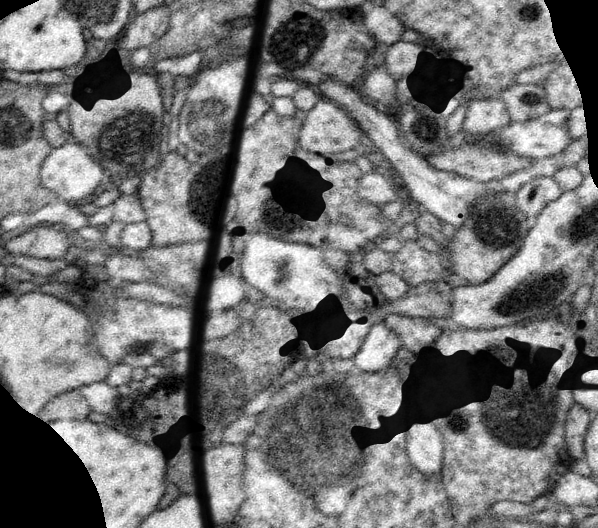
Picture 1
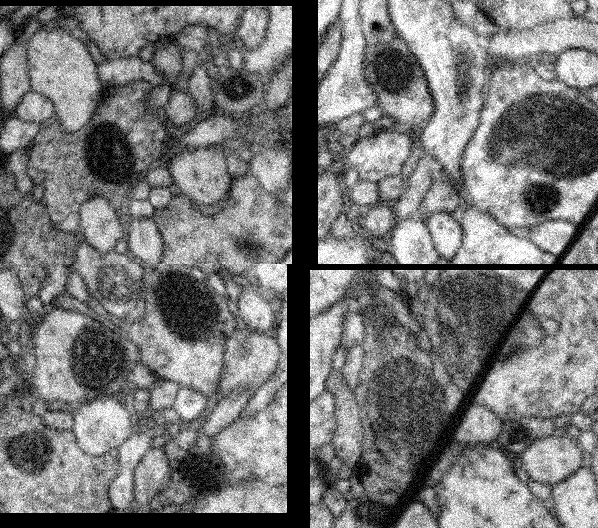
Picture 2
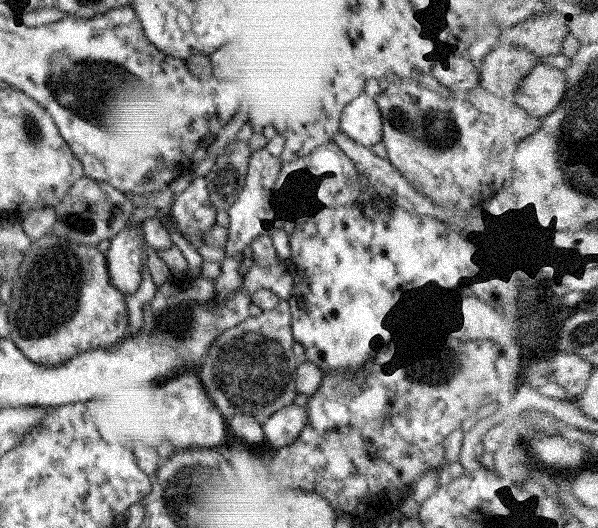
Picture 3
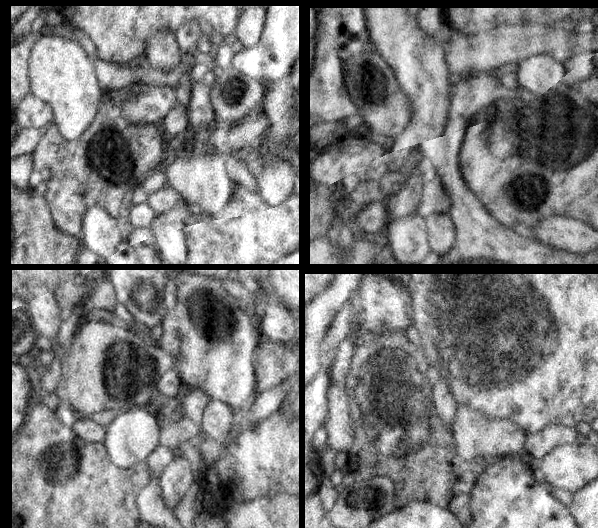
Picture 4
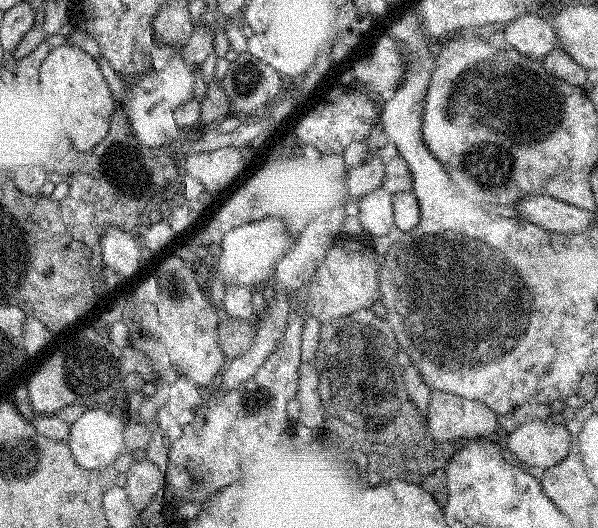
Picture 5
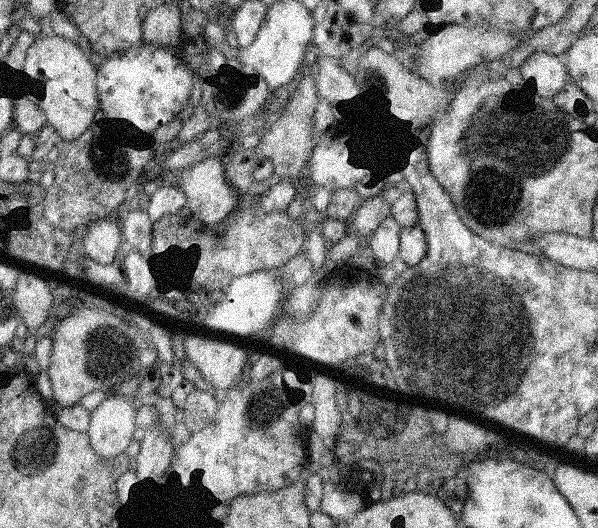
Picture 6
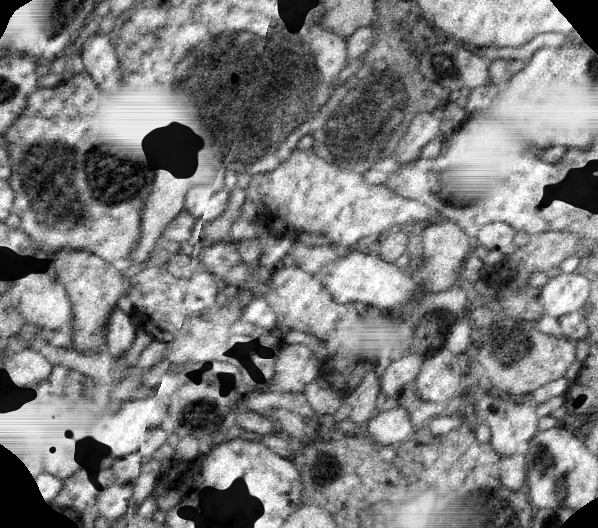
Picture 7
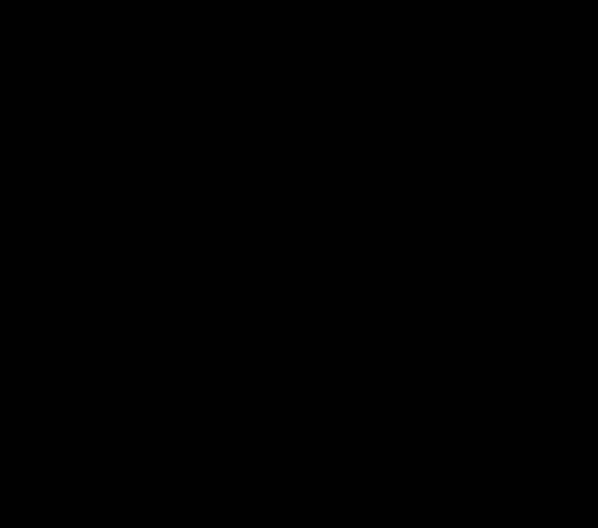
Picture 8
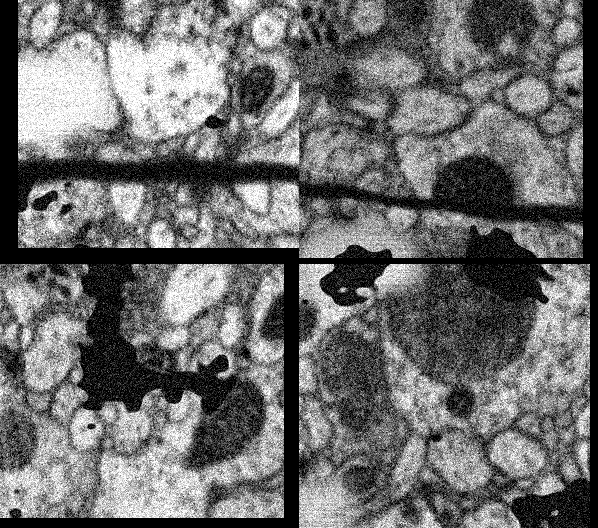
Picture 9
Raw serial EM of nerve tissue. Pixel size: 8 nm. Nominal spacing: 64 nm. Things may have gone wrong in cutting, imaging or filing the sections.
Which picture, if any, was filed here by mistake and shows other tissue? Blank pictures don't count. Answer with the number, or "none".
3

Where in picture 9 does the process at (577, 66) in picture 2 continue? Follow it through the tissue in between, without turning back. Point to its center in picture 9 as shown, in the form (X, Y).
(529, 96)

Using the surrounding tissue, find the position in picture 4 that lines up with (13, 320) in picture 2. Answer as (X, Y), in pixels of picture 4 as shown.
(46, 333)

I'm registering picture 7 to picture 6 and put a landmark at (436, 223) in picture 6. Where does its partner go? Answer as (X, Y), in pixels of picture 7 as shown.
(170, 195)

